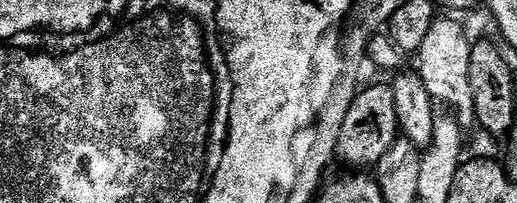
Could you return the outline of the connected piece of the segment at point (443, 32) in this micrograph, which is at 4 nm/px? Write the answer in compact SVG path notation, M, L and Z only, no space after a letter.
M437 18L432 21L430 34L426 34L426 42L422 42L418 53L420 65L418 71L422 82L426 82L426 90L430 90L433 101L437 105L445 104L453 108L455 119L461 129L468 130L476 124L474 110L474 90L470 90L470 54L473 43L464 34L463 23L459 19L443 20Z

